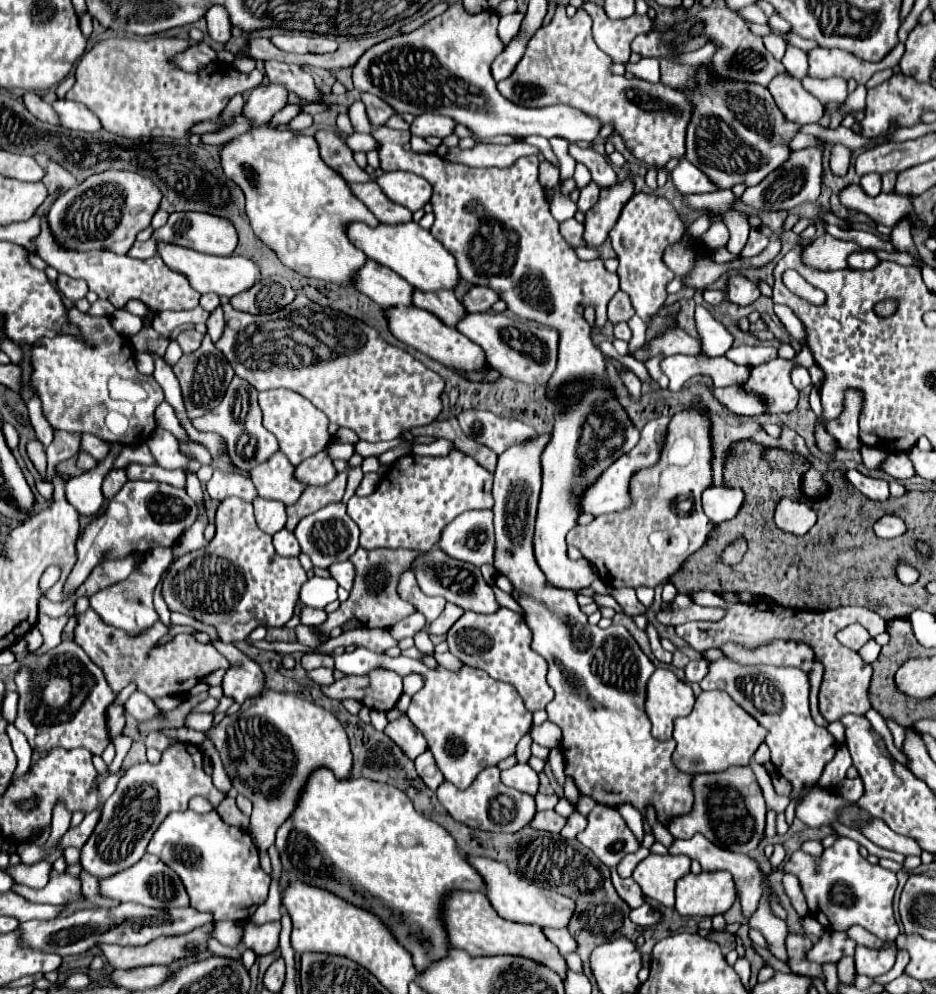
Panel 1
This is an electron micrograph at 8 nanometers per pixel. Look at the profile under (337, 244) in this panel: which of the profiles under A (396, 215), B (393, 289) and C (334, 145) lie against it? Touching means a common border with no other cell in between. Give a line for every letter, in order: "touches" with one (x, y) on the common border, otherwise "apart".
A: touches (363, 203)
B: touches (357, 269)
C: touches (326, 163)

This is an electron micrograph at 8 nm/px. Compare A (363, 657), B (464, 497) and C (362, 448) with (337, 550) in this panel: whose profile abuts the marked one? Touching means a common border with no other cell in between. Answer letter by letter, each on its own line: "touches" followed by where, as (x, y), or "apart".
A: apart
B: touches (354, 523)
C: apart

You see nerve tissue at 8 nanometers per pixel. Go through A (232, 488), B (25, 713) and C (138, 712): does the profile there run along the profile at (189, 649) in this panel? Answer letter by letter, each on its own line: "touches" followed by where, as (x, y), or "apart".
A: apart
B: touches (95, 664)
C: touches (145, 693)

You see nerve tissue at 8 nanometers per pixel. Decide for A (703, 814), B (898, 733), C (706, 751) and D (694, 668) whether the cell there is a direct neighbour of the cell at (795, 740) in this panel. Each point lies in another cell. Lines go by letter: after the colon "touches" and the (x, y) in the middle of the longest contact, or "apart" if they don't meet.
A: apart
B: apart
C: touches (742, 709)
D: touches (706, 674)

